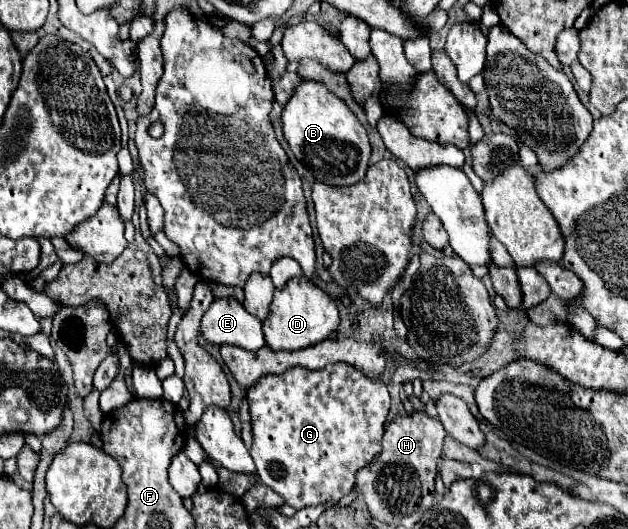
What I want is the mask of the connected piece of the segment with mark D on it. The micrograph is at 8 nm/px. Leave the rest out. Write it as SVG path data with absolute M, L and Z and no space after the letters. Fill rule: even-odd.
M301 276L289 280L289 286L283 290L275 290L271 302L271 316L263 322L265 344L273 350L301 350L313 344L319 344L337 330L339 326L339 310L329 294L325 294L313 280Z

